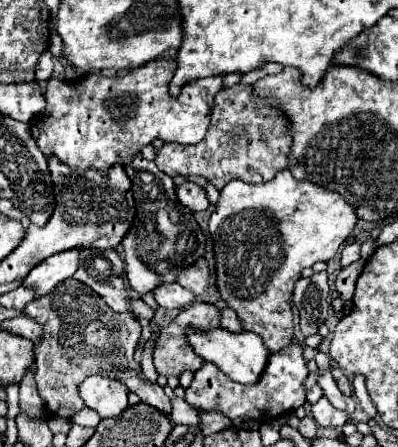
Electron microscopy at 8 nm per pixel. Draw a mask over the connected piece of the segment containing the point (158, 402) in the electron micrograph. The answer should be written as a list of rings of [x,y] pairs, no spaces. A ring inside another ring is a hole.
[[[77,279],[59,283],[55,291],[43,299],[27,303],[23,311],[43,327],[43,337],[35,343],[35,383],[49,415],[71,419],[85,407],[79,397],[79,385],[91,375],[103,375],[125,383],[129,391],[139,395],[141,403],[171,417],[171,399],[165,395],[163,387],[147,385],[141,379],[141,367],[133,361],[133,351],[141,337],[141,325],[131,317],[131,313],[111,311],[95,291]],[[71,311],[75,311],[75,315]]]

